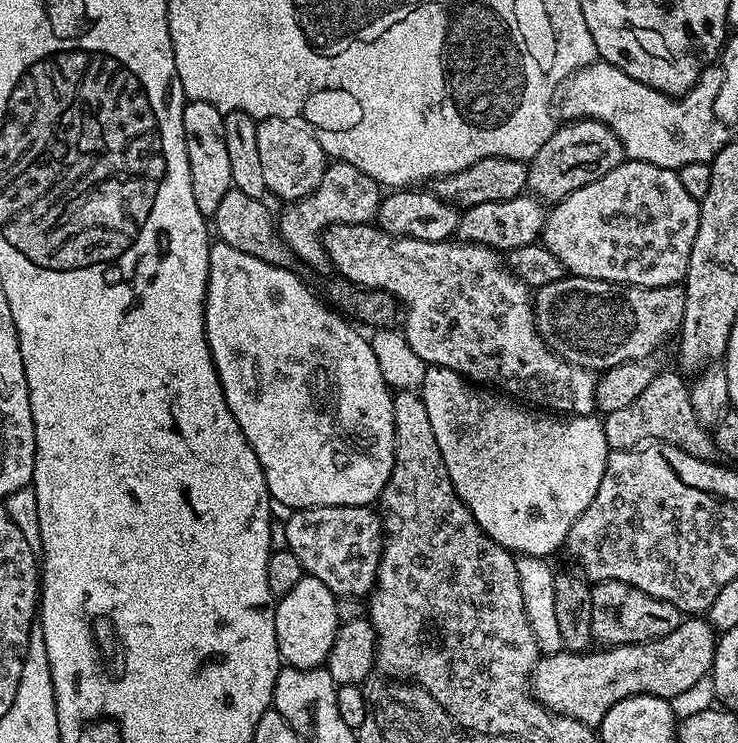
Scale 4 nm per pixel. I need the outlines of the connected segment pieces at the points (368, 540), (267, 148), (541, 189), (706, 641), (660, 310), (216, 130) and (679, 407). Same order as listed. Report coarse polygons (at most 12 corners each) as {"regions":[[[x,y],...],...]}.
{"regions":[[[368,506],[293,511],[287,551],[337,597],[376,586],[384,525]],[[303,120],[257,123],[258,158],[274,197],[309,196],[326,157]],[[597,120],[561,123],[528,165],[527,191],[564,200],[626,157]],[[681,619],[641,644],[541,655],[542,706],[599,726],[712,670],[718,632]],[[571,274],[535,289],[540,337],[599,374],[655,357],[680,284]],[[188,100],[190,186],[205,218],[232,188],[224,113]],[[661,371],[603,417],[609,449],[663,442],[715,461],[689,381]]]}

